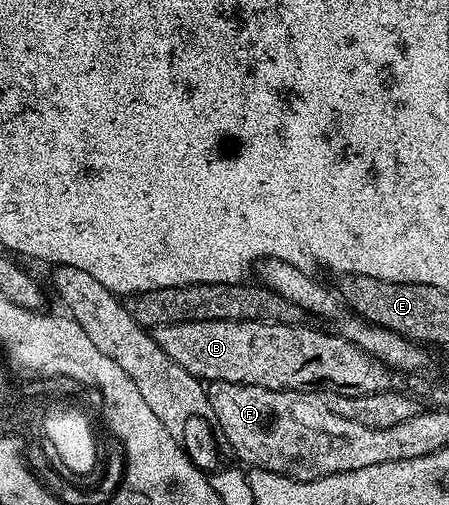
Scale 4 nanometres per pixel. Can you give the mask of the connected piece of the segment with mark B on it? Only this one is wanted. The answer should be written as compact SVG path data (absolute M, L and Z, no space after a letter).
M187 322L155 327L151 336L170 360L208 384L233 382L271 390L311 391L319 388L350 396L386 392L394 386L393 371L365 350L340 337L339 333L311 330L307 324Z

